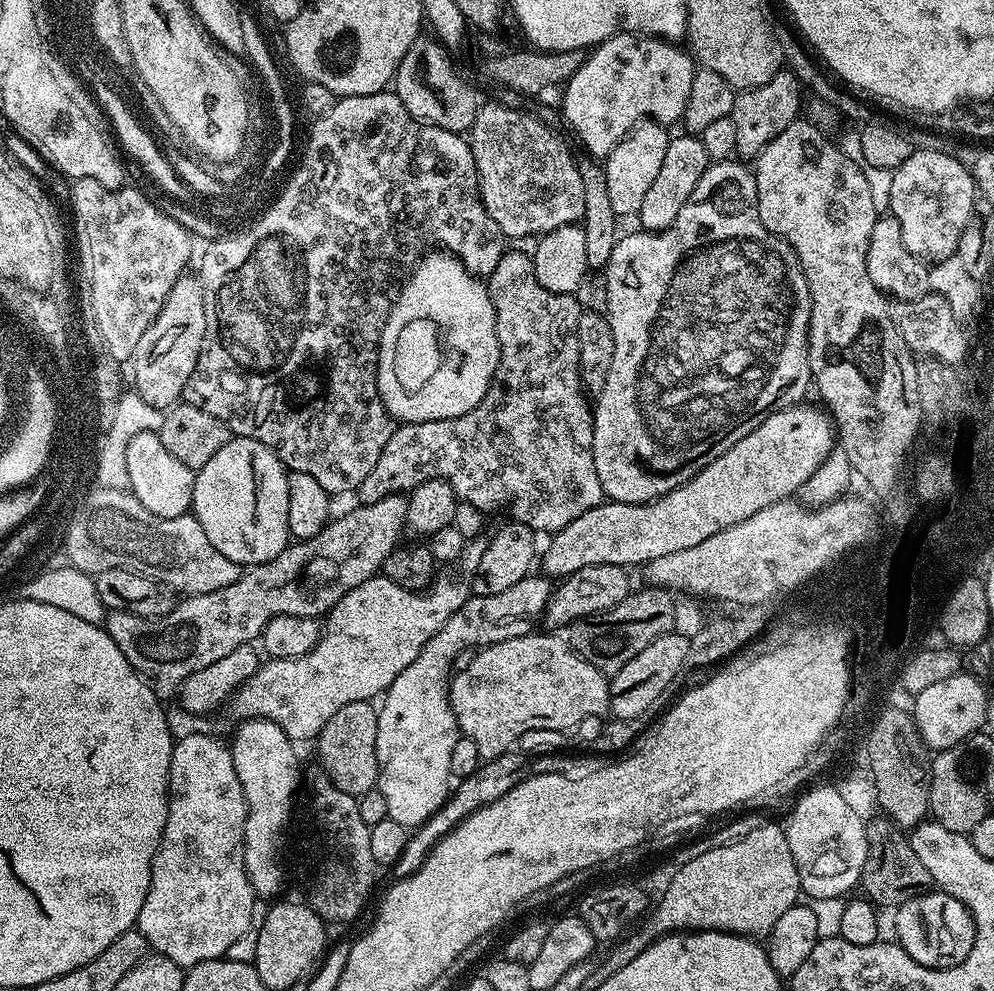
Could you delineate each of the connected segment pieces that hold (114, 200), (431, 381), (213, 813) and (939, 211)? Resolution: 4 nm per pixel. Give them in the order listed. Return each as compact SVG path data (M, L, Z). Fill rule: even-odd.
M78 178L72 180L70 186L72 186L72 193L69 194L68 200L72 203L70 220L74 225L74 248L76 252L80 251L78 264L86 272L85 282L89 284L88 307L101 318L101 331L104 332L105 340L109 342L110 356L116 362L122 362L122 360L125 360L125 362L131 361L135 357L138 342L142 342L142 334L146 334L146 330L158 318L170 290L174 290L174 282L178 282L178 278L185 275L187 268L184 267L187 266L188 259L192 256L192 236L174 217L167 216L158 205L151 204L142 193L135 192L134 189L128 188L129 186L121 186L117 189L104 188L102 182L94 182L94 178Z
M443 250L425 255L415 265L411 276L404 293L402 288L395 297L392 312L380 332L380 349L376 359L378 394L384 409L396 422L417 424L458 418L474 410L492 385L500 357L496 311L485 281L473 276L464 269L462 261Z
M192 732L189 736L182 737L181 740L179 737L172 745L172 757L170 758L166 826L152 863L150 890L146 890L146 902L142 902L142 910L135 923L135 927L144 935L148 947L153 953L170 958L170 962L174 962L178 967L187 970L207 960L227 957L230 946L234 946L234 942L238 942L238 938L242 938L242 934L246 934L246 930L254 927L252 915L254 914L254 902L258 897L256 891L252 889L252 883L246 874L246 866L244 865L244 823L247 817L246 798L242 794L242 782L238 782L238 774L234 770L231 747L225 742L223 744L222 741L215 740L212 736L207 736L204 732Z
M917 148L892 173L892 185L888 188L890 215L902 226L902 240L910 254L919 256L925 262L937 262L957 255L962 234L973 220L978 203L978 191L975 182L966 166L947 154L936 150Z

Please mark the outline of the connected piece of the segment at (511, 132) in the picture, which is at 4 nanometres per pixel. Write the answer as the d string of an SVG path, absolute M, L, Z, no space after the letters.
M485 103L470 129L480 201L505 237L532 236L584 219L584 191L578 160L539 120L504 104Z

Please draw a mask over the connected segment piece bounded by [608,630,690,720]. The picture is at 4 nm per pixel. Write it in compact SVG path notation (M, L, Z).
M680 630L662 634L662 638L654 638L646 650L634 654L622 670L618 670L610 680L608 706L611 715L617 720L640 720L660 700L660 695L676 680L676 675L688 664L690 639L683 636Z

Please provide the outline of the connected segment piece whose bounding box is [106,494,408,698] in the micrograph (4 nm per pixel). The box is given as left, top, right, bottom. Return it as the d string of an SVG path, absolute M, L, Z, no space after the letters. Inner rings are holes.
M387 496L373 504L357 503L353 512L345 516L329 519L328 525L308 540L289 543L288 547L265 564L253 564L241 575L238 582L230 586L222 586L222 590L214 590L210 594L183 597L174 610L165 616L135 616L129 612L108 612L106 630L110 638L126 654L130 666L135 668L148 685L152 693L161 698L175 697L180 691L182 682L190 678L190 674L198 674L198 670L210 666L210 662L218 662L218 658L226 658L230 650L238 650L238 646L252 644L260 635L260 631L270 622L270 618L279 616L315 616L323 617L332 611L332 607L340 601L354 586L362 586L372 576L383 569L386 558L401 543L400 535L405 535L408 522L408 496Z

